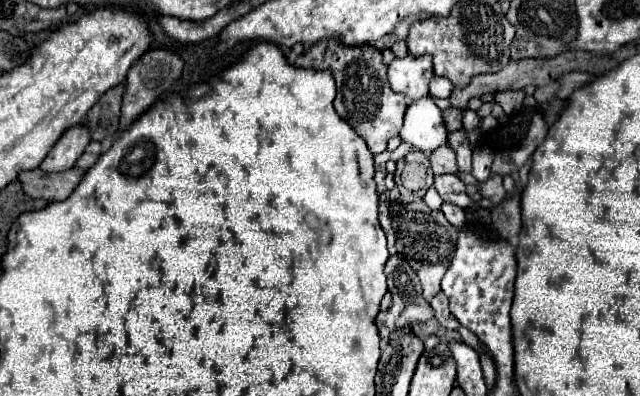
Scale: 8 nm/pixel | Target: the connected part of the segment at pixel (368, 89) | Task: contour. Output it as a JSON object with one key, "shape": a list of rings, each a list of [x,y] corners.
{"shape":[[[325,40],[325,42],[313,44],[295,62],[297,62],[297,68],[329,68],[333,72],[333,78],[337,82],[335,110],[361,138],[365,138],[373,154],[385,152],[389,138],[399,136],[405,110],[409,104],[403,94],[395,94],[389,88],[387,66],[383,64],[381,52],[377,48],[373,46],[349,48],[349,46],[341,46],[335,40]]]}

